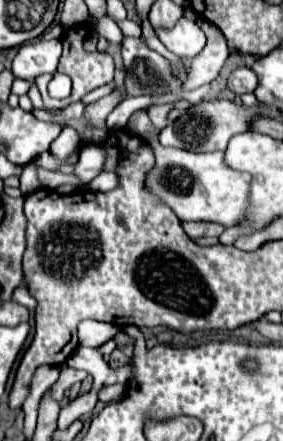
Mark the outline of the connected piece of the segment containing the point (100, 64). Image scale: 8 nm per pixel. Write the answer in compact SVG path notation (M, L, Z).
M71 28L65 36L63 36L63 54L61 54L61 60L59 60L59 72L67 74L71 80L73 80L73 92L69 98L65 100L51 100L49 94L47 94L47 82L51 80L51 74L43 74L39 76L35 82L39 86L39 92L43 96L43 104L47 110L57 110L57 108L65 108L67 104L71 102L77 102L81 100L85 94L89 94L91 90L99 88L99 86L105 86L107 82L113 80L113 58L109 54L99 54L99 52L85 52L83 50L83 40L87 36L87 28Z

